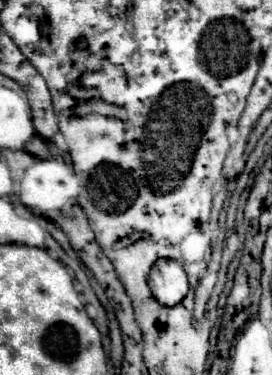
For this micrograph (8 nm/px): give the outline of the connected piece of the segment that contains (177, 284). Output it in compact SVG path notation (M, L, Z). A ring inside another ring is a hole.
M160 258L154 262L148 286L154 298L164 306L176 306L188 294L188 278L180 262L170 258Z

